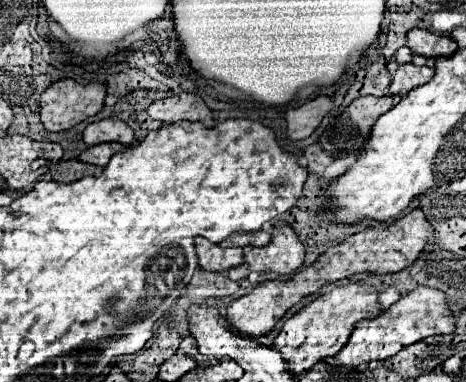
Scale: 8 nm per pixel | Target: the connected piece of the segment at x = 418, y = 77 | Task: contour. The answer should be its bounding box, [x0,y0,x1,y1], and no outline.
[391,64,435,96]

